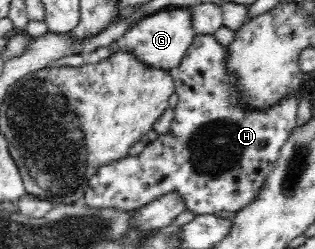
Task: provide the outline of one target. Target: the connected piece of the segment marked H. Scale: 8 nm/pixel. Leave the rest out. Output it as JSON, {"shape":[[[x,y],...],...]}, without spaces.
{"shape":[[[213,34],[195,37],[187,49],[183,61],[170,76],[174,80],[178,102],[173,109],[174,117],[171,130],[160,134],[151,141],[137,156],[128,156],[102,167],[90,178],[84,194],[85,202],[92,207],[119,207],[120,209],[138,209],[148,205],[150,201],[168,193],[178,191],[187,203],[187,209],[197,215],[214,214],[216,211],[240,211],[251,205],[258,198],[259,191],[266,185],[268,176],[279,161],[280,150],[294,131],[298,123],[298,100],[296,94],[284,98],[278,106],[266,112],[246,110],[229,89],[229,79],[224,75],[225,49]]]}

